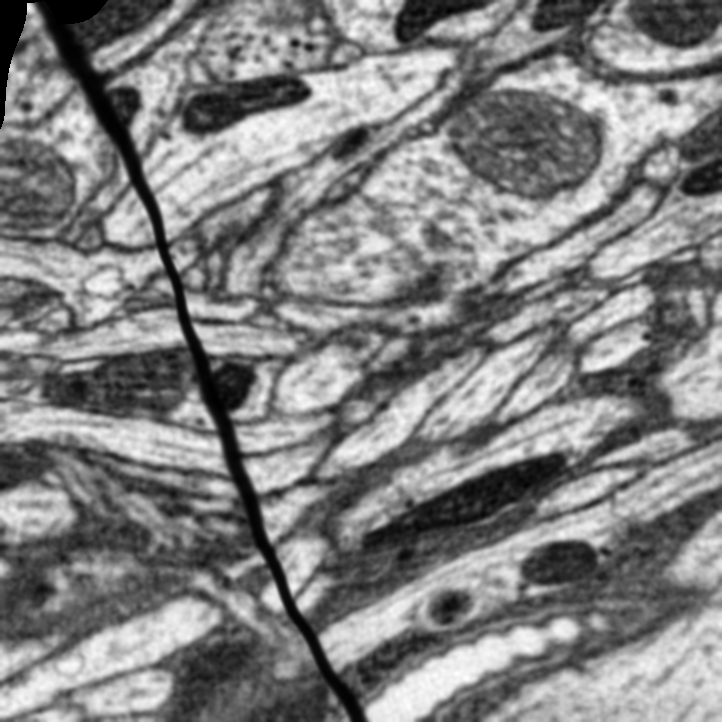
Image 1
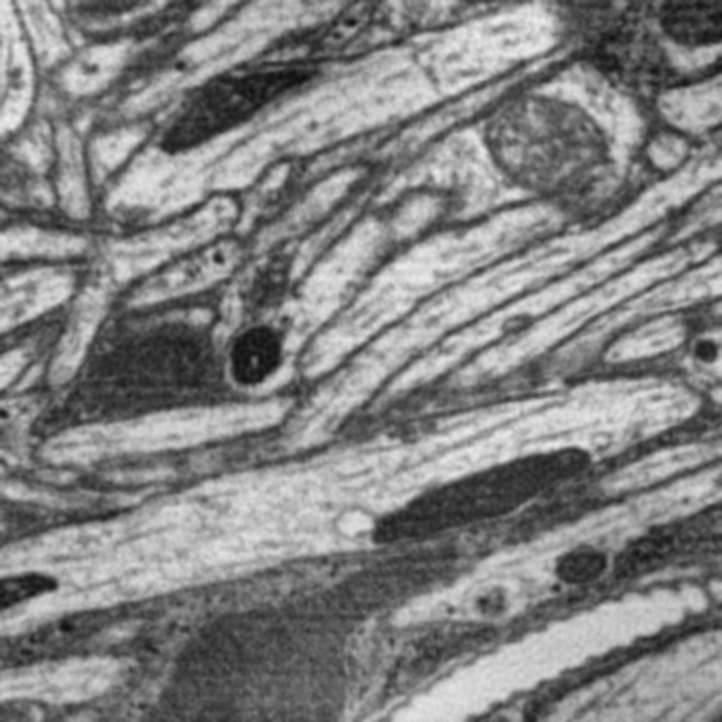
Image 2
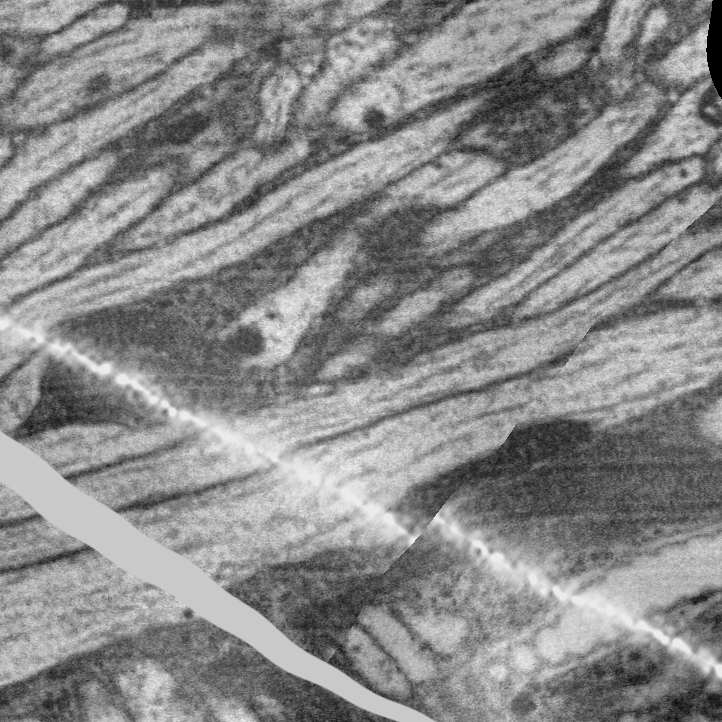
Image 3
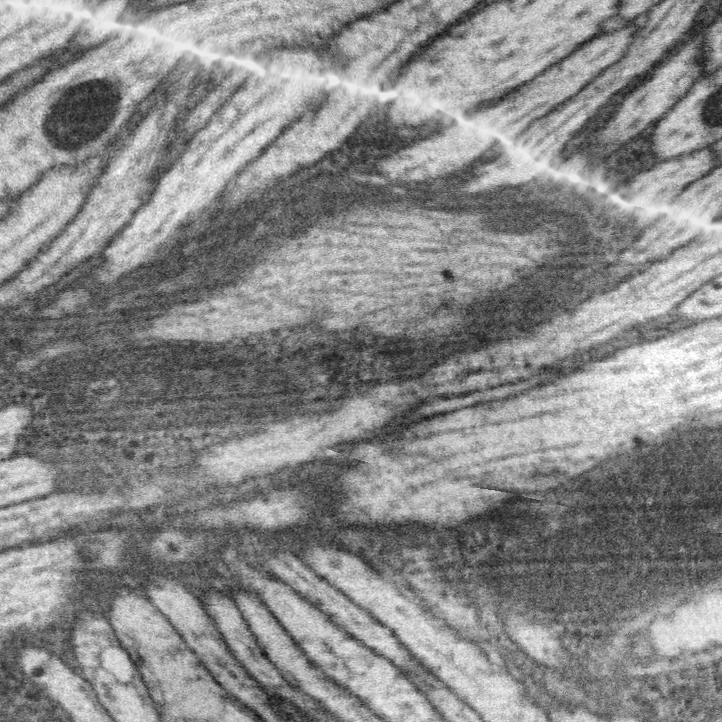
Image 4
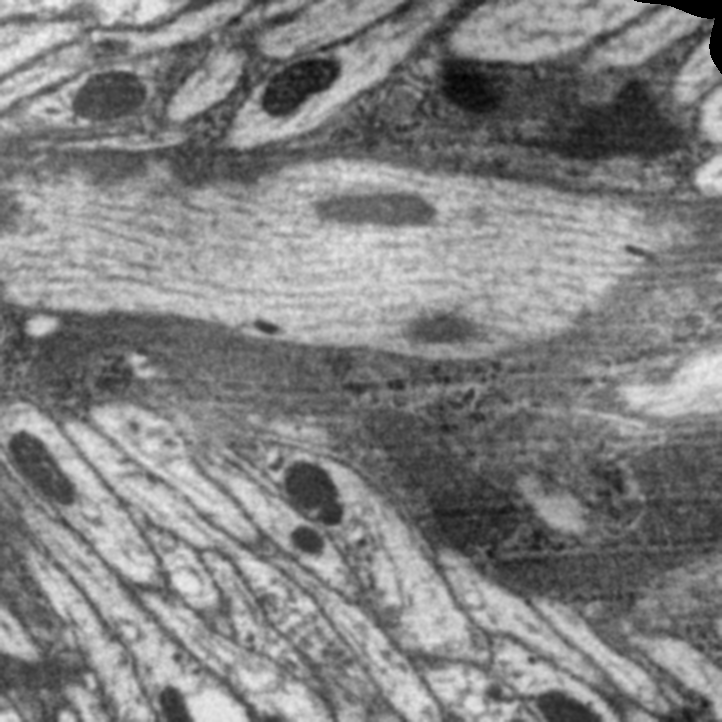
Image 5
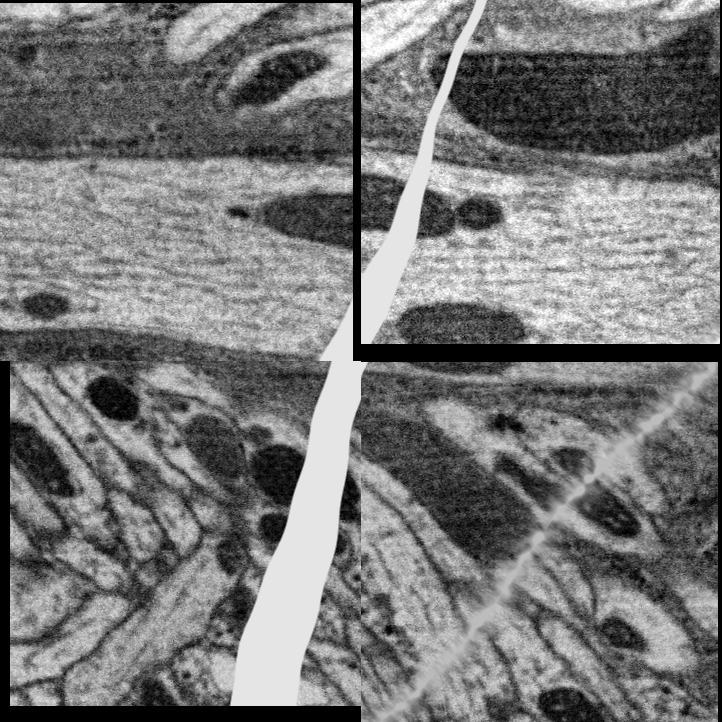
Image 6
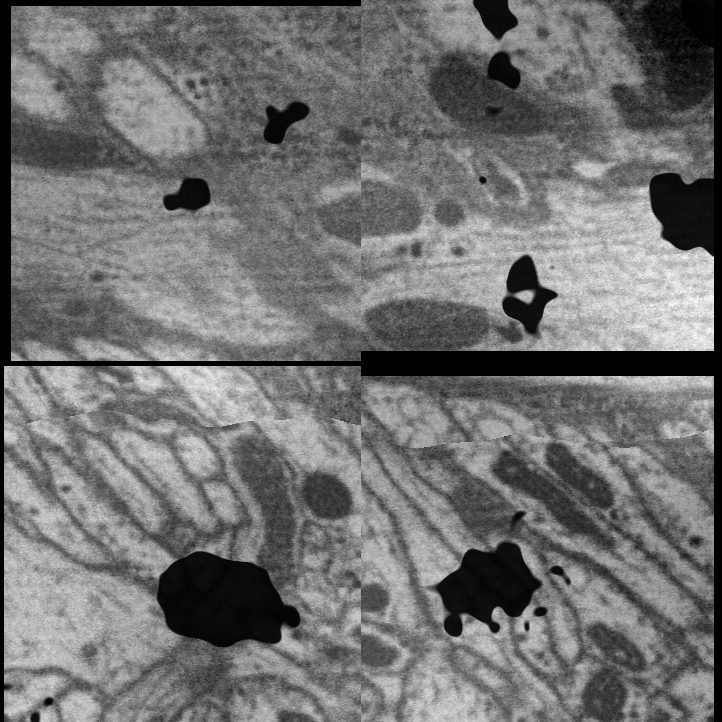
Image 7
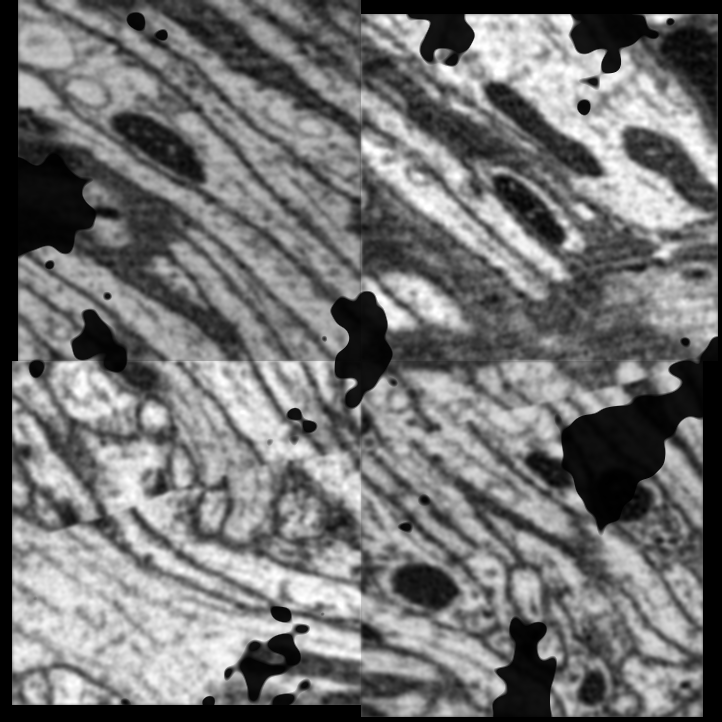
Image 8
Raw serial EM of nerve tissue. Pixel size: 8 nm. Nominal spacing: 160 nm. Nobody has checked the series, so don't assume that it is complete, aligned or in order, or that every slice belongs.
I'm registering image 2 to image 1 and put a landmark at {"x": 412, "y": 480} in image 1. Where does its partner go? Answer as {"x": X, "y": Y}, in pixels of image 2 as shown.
{"x": 413, "y": 467}

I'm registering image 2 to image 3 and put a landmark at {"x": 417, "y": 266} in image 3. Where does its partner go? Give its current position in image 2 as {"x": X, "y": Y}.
{"x": 425, "y": 283}

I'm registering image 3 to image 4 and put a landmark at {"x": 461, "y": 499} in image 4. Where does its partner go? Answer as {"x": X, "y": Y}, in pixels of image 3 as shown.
{"x": 417, "y": 485}

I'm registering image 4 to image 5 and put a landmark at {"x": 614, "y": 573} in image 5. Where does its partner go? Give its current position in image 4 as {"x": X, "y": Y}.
{"x": 639, "y": 592}

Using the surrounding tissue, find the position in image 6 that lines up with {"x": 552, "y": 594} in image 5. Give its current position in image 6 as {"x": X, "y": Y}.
{"x": 570, "y": 595}

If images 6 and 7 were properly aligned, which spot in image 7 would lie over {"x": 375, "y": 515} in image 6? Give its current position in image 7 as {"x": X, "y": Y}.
{"x": 374, "y": 515}

